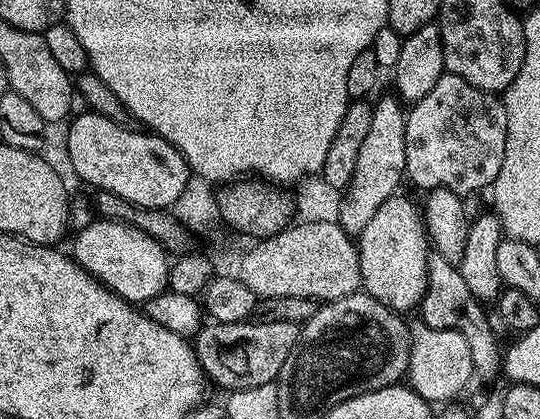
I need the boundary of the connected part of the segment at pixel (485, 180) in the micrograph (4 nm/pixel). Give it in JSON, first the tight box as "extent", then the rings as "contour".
{"extent":[405,73,508,197],"contour":[[[443,73],[440,81],[436,81],[436,85],[432,85],[429,93],[424,93],[424,97],[418,103],[413,104],[406,111],[406,173],[405,178],[410,179],[418,187],[423,187],[423,192],[430,192],[437,187],[451,190],[452,193],[468,197],[473,191],[482,191],[491,186],[494,178],[500,173],[500,165],[504,165],[504,149],[506,148],[506,138],[508,137],[508,117],[506,116],[505,102],[497,94],[481,91],[476,89],[476,85],[468,85],[468,81],[464,81],[464,77],[456,77],[449,73]]]}

